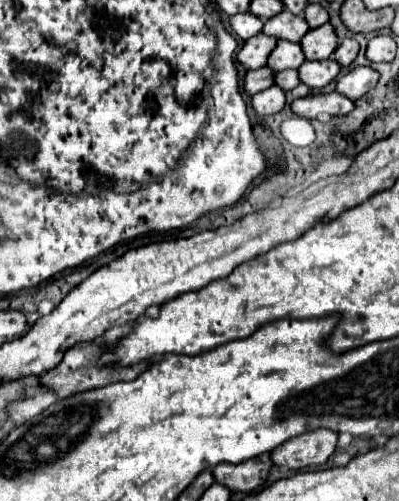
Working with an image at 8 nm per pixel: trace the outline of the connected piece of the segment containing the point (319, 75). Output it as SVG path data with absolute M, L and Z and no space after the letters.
M321 60L321 62L303 62L299 68L299 78L309 88L323 88L337 78L341 66L335 60Z

